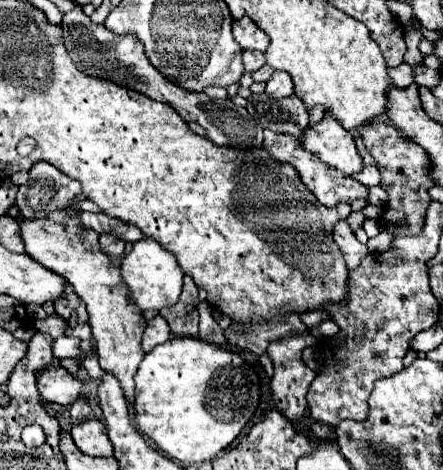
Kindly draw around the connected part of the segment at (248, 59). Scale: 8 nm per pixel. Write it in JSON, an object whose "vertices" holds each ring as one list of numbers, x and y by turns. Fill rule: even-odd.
{"vertices":[[244,50,242,52,242,60,244,60,246,72,250,72,250,74,264,66,264,54,262,52,256,52,256,50]]}

